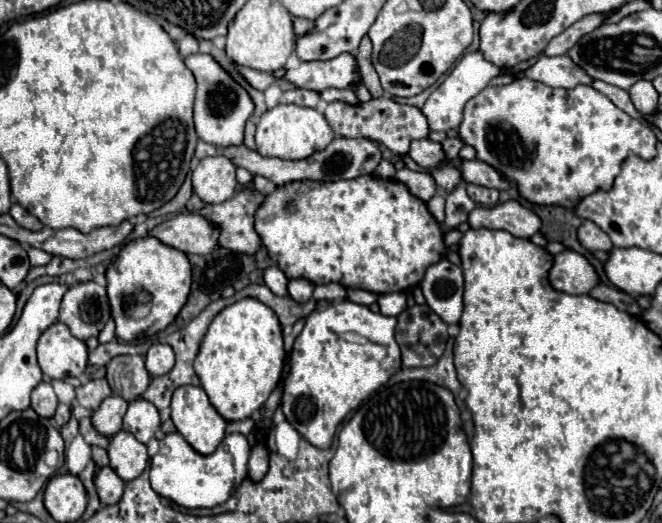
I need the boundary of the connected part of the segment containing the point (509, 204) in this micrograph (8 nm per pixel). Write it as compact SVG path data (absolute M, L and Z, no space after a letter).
M506 201L494 207L474 207L468 215L468 223L472 229L502 229L520 239L528 239L540 229L540 217L518 201Z

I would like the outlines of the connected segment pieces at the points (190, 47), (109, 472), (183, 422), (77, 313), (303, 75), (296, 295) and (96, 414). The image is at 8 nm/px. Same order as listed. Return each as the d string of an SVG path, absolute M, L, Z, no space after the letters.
M184 35L180 41L178 41L178 51L182 57L188 57L192 53L198 51L198 41L192 37L192 35Z
M102 467L96 477L96 491L102 505L112 505L122 499L124 481L110 467Z
M178 387L172 395L170 409L172 423L194 451L200 455L210 455L216 451L224 439L226 421L210 405L202 387Z
M86 281L70 287L60 305L60 319L74 337L86 341L88 337L98 337L110 319L110 305L106 287L96 281Z
M342 53L330 61L310 61L296 69L286 69L286 79L318 93L328 87L346 87L352 89L360 101L372 99L368 89L360 83L354 57L350 53Z
M290 279L288 281L288 295L292 299L296 299L298 303L304 303L312 297L312 291L314 291L314 285L308 283L308 279Z
M120 395L106 397L96 411L92 411L92 425L104 437L112 437L122 429L122 419L126 413L128 403Z

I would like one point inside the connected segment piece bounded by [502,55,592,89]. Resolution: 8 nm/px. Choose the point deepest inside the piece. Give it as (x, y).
(559, 71)

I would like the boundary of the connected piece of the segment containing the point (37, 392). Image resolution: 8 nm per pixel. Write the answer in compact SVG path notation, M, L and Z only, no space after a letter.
M40 383L34 391L32 391L32 409L40 415L40 417L52 417L56 411L58 399L56 393L52 389L50 383Z

